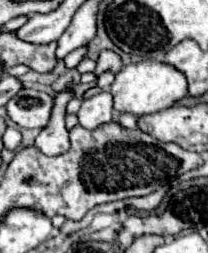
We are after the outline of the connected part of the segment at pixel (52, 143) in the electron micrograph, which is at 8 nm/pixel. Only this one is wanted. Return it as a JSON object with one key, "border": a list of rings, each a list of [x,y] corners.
{"border":[[[65,88],[55,96],[49,124],[41,130],[41,134],[35,140],[35,146],[39,146],[39,150],[43,150],[43,154],[47,156],[59,156],[69,150],[69,132],[65,128],[65,108],[73,96],[75,94],[71,88]]]}

